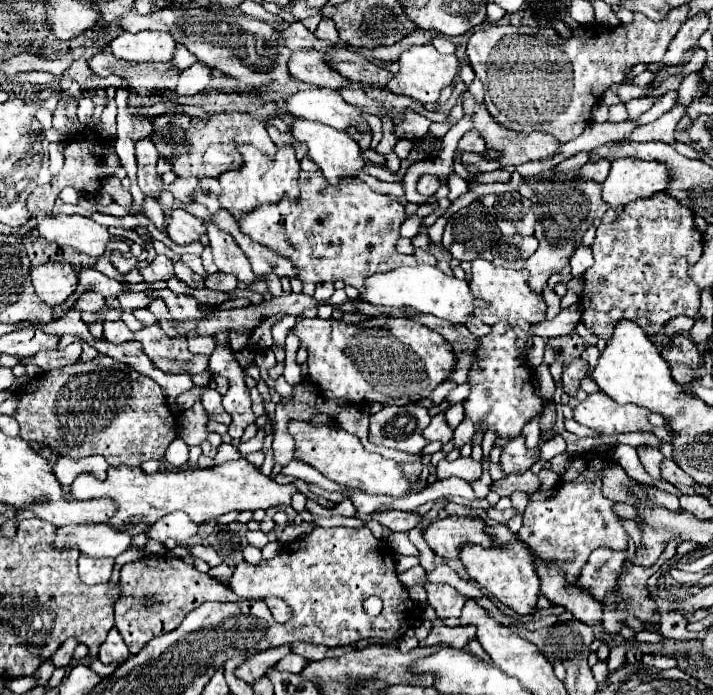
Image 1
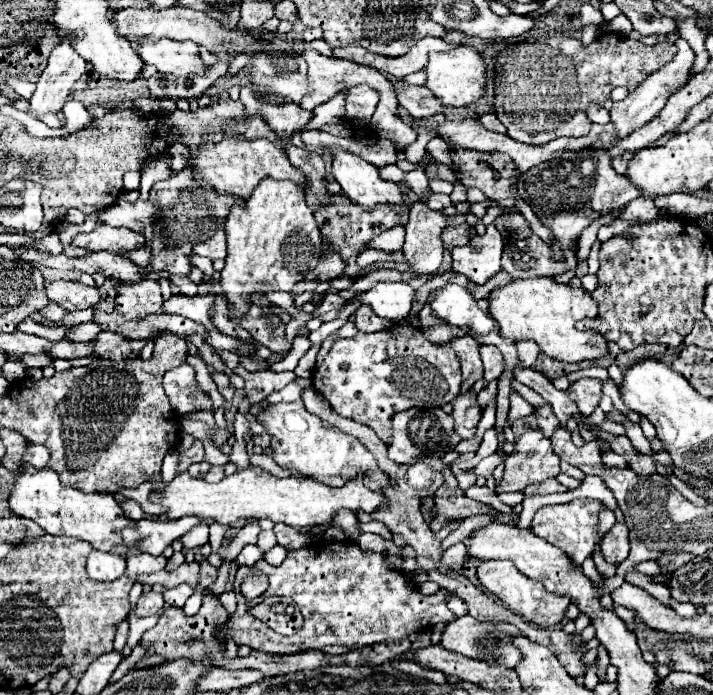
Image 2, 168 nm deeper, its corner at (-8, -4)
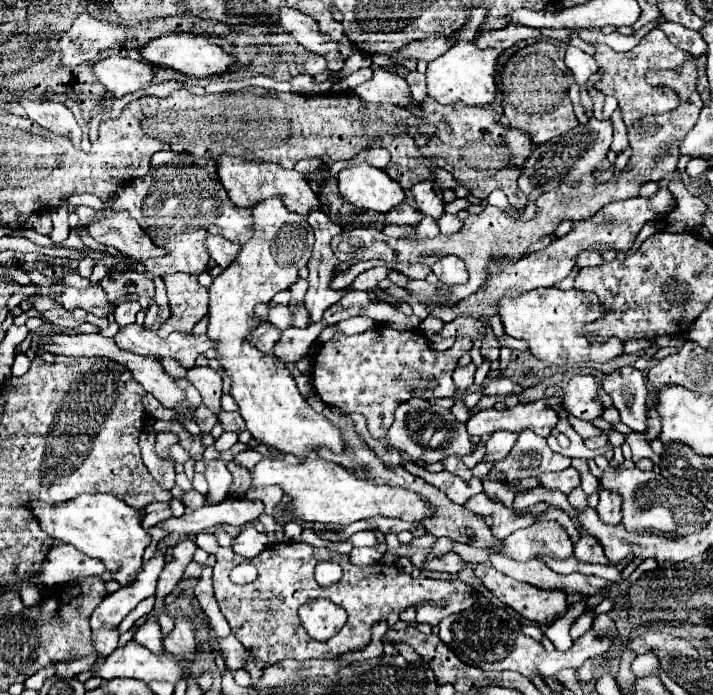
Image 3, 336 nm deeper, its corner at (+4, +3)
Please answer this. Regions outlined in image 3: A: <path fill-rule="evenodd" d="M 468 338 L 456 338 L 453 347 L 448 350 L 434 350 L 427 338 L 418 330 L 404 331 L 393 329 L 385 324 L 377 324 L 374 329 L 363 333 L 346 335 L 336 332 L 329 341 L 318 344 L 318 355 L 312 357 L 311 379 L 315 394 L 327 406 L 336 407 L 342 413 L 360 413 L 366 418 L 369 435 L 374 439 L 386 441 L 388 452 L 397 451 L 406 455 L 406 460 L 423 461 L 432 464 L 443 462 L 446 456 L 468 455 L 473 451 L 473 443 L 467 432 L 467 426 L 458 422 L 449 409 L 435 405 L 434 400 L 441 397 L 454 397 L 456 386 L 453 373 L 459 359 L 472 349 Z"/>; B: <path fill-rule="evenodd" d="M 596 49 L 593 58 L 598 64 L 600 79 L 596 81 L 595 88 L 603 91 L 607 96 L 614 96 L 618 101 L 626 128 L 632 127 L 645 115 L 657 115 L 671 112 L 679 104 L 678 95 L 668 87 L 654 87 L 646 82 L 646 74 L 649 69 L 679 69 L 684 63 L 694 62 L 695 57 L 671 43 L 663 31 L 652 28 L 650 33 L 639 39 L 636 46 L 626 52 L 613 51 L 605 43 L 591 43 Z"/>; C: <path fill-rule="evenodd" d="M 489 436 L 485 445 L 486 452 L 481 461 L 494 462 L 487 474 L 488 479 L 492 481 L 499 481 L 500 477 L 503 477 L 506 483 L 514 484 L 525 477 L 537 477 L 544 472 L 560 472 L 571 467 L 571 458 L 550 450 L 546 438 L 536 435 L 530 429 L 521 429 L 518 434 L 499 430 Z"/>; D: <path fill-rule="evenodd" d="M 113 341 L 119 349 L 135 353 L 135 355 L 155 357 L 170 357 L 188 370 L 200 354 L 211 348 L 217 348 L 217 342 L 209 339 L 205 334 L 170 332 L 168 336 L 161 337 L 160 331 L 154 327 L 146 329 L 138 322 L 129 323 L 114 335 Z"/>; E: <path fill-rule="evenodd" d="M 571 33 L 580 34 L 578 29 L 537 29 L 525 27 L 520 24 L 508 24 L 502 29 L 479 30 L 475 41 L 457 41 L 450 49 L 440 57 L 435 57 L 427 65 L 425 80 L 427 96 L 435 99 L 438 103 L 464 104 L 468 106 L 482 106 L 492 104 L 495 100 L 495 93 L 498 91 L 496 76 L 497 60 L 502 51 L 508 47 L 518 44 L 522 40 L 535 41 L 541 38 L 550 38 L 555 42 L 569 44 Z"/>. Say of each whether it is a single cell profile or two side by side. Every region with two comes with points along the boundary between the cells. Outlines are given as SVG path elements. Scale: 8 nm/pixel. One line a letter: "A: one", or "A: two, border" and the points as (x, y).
A: two, border (433, 402), (419, 397), (400, 402), (392, 413), (392, 422), (385, 437)
B: one
C: two, border (517, 434), (515, 443), (507, 455), (494, 462)
D: one
E: two, border (472, 42), (479, 48), (499, 47), (502, 50)

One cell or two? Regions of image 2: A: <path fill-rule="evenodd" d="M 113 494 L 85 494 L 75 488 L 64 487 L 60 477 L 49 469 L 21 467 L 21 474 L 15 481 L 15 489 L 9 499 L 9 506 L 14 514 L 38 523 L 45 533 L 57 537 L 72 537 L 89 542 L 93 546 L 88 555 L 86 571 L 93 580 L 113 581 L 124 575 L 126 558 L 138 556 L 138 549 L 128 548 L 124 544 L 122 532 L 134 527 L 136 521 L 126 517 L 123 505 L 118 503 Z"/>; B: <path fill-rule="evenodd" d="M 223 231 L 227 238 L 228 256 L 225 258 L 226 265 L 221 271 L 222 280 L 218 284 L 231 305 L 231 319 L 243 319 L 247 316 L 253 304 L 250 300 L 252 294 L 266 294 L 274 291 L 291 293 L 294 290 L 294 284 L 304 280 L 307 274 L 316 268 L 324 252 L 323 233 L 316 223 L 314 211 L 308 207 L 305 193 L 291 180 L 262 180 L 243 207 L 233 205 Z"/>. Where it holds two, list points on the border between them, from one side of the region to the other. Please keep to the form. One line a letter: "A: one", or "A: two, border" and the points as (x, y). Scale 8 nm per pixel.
A: two, border (93, 549), (109, 551), (120, 555), (124, 559)
B: one

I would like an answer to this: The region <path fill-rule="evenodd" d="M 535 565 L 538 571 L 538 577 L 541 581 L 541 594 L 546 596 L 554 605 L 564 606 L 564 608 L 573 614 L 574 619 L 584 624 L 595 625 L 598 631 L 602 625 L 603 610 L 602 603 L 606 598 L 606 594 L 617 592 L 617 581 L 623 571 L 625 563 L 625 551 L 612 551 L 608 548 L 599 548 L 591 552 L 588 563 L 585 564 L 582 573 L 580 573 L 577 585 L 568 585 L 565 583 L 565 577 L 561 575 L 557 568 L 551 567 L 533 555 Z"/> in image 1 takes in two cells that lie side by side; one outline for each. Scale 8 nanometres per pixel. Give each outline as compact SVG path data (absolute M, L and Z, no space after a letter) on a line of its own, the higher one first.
M599 548L591 552L588 563L580 573L577 588L597 603L603 603L606 594L617 592L617 581L623 571L625 551L612 551L608 548Z
M535 555L533 557L541 581L541 594L554 605L564 606L577 621L595 625L595 629L600 630L603 604L597 603L592 596L580 591L577 585L570 586L565 583L565 577L557 571L557 568L547 565L544 560Z

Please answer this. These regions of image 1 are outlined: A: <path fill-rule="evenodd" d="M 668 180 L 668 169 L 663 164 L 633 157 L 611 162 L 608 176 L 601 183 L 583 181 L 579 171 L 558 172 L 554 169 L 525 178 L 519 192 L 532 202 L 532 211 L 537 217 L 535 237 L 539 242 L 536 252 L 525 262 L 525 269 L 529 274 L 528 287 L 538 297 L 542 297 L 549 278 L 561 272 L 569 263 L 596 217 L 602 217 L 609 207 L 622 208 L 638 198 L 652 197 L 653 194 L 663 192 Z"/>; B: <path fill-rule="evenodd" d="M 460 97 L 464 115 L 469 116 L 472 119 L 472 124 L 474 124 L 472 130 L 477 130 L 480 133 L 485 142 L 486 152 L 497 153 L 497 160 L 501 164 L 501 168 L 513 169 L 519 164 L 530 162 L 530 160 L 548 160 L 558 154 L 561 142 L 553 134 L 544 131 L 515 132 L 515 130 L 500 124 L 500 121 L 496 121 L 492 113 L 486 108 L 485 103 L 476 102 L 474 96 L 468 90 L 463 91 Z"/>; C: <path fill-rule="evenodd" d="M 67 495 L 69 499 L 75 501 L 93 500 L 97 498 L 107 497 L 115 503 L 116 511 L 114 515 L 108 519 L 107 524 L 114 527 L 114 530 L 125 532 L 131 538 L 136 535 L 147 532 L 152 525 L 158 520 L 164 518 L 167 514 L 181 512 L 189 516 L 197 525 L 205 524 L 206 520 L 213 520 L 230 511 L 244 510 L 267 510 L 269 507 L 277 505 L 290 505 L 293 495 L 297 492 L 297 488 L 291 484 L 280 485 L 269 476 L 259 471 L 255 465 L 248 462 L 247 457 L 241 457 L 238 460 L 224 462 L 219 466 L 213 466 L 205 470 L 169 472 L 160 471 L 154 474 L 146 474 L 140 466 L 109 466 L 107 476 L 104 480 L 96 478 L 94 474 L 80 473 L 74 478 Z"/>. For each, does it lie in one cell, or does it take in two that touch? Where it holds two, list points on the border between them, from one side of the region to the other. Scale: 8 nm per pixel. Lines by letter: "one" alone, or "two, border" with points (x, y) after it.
A: two, border (601, 183), (600, 197), (609, 206)
B: one
C: one

